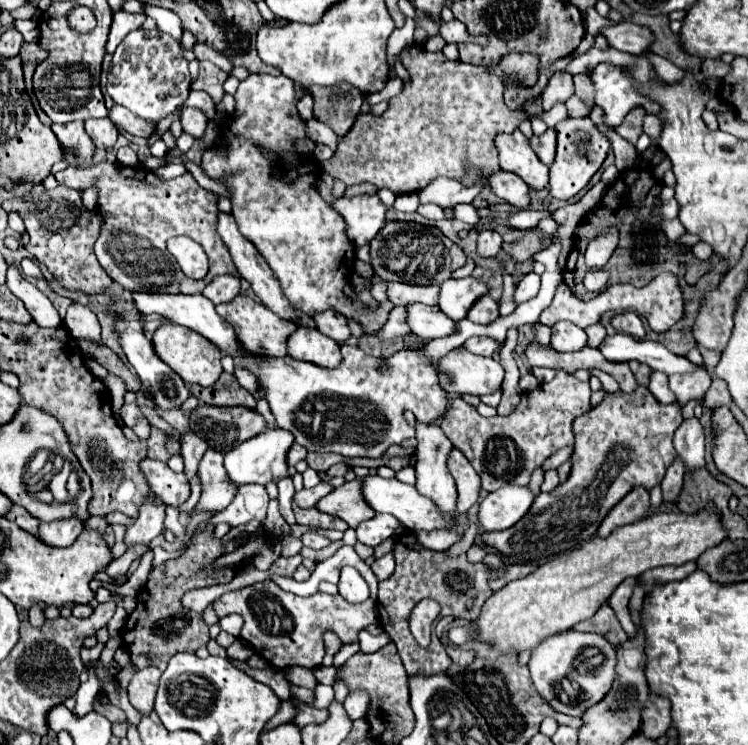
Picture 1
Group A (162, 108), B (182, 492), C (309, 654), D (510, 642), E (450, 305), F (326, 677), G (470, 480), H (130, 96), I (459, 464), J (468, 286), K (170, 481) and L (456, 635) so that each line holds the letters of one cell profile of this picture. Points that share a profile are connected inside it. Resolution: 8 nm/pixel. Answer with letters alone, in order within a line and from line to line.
A H
B K
C
D L
E J
F
G I

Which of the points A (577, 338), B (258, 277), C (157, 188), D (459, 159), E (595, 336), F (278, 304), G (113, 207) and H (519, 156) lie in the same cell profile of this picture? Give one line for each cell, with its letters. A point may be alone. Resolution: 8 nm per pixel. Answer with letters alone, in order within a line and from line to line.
A
B F
C G
D
E
H

